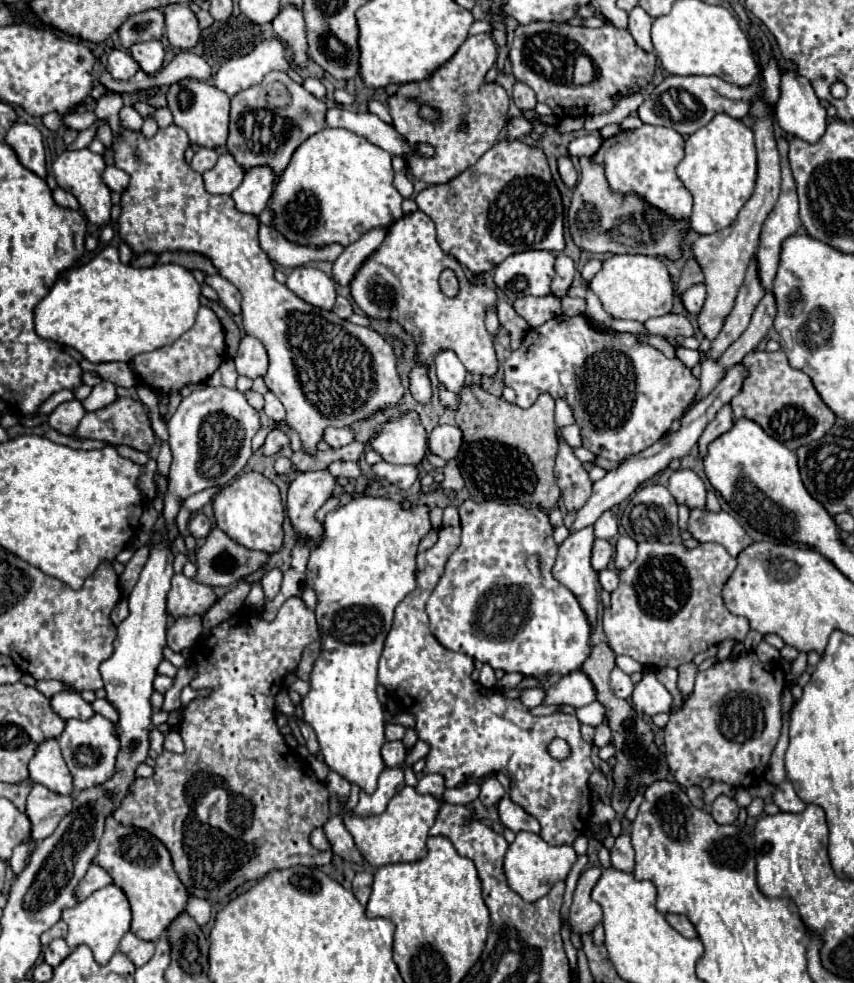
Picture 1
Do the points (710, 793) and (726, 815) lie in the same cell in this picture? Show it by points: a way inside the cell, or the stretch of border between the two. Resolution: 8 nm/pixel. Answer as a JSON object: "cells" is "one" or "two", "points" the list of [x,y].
{"cells":"two","points":[[711,805],[715,801],[715,798],[717,798],[717,796],[725,795],[733,797]]}

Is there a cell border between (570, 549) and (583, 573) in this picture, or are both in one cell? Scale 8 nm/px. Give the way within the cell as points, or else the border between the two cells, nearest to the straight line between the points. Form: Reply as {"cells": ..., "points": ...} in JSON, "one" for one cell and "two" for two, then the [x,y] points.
{"cells":"one","points":[[575,562]]}

